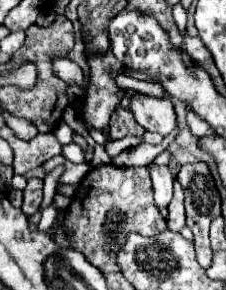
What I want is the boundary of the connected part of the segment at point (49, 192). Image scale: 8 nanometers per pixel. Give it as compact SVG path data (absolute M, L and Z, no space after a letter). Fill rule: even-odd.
M61 167L59 169L53 169L53 173L47 175L47 179L43 181L45 187L43 187L43 203L41 203L41 209L45 209L45 207L51 205L53 197L55 197L55 189L57 189L57 177L61 175L61 171L63 171Z

